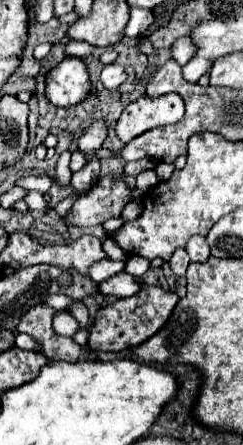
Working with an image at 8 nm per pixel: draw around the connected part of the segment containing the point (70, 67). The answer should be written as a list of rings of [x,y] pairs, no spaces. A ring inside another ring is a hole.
[[[65,58],[59,66],[47,72],[45,96],[57,108],[69,108],[87,98],[91,90],[85,62],[79,58]]]

